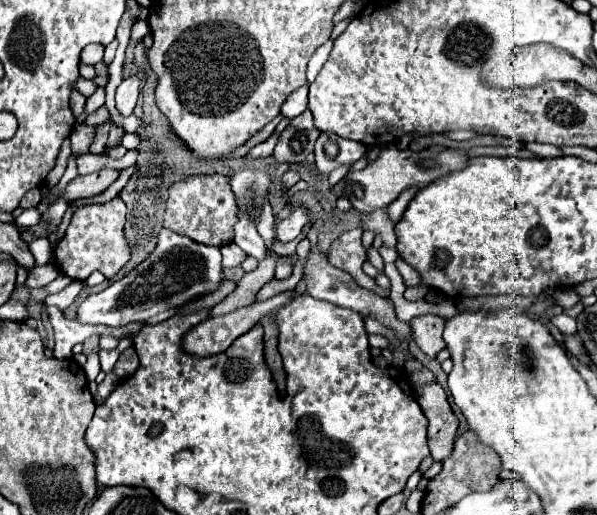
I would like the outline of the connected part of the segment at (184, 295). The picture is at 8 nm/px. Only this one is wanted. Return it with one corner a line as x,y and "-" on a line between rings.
163,228
159,234
157,250
153,250
153,254
125,278
117,280
99,294
87,296
87,300
77,310
77,320
83,324
103,322
105,326
115,328
127,326
129,322
143,322
157,312
183,306
193,298
219,290
223,280
219,248
193,242
187,236

